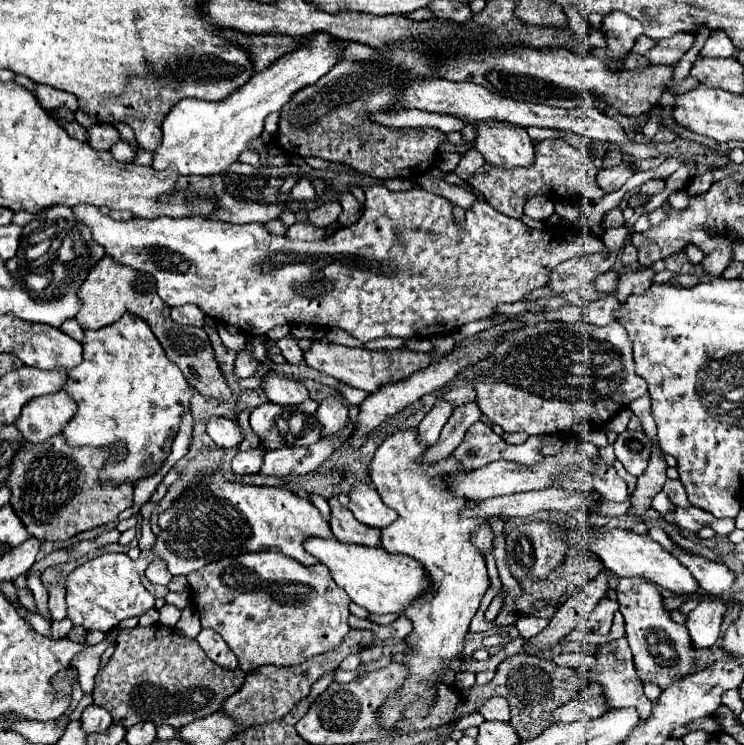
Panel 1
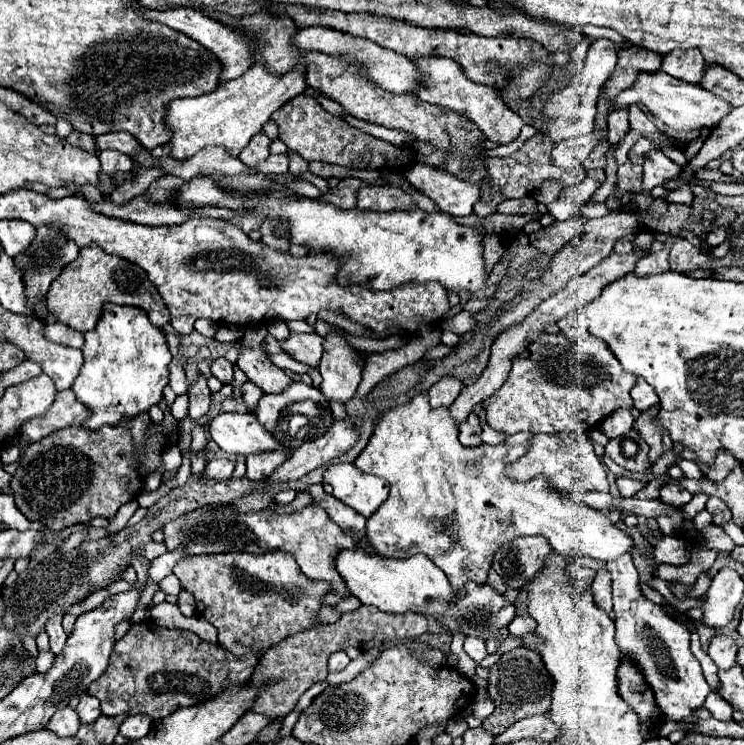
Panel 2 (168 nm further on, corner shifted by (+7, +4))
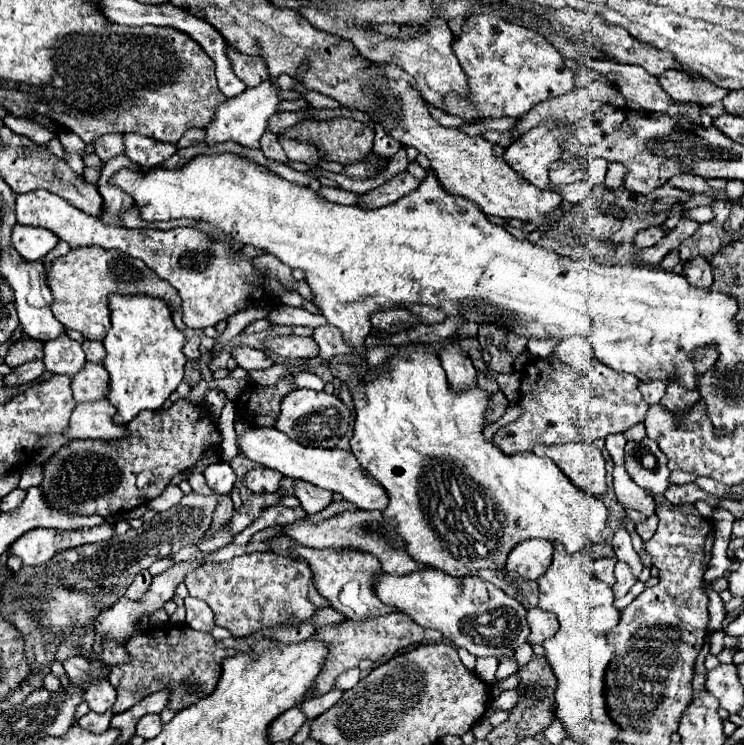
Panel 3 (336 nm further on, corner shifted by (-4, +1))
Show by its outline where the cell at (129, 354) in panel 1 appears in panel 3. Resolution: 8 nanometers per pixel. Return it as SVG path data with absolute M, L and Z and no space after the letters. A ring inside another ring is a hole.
M110 294L108 300L110 300L110 304L108 304L110 320L112 320L112 328L108 330L108 334L104 338L104 348L106 348L106 354L108 354L106 360L104 360L104 368L110 374L108 400L118 410L118 414L114 416L114 422L116 424L128 424L142 410L158 410L164 404L164 400L182 382L182 378L184 378L184 364L186 364L186 356L184 356L182 348L186 344L186 336L184 336L182 330L178 330L174 326L172 310L160 298L142 296L142 294L136 294L136 296Z

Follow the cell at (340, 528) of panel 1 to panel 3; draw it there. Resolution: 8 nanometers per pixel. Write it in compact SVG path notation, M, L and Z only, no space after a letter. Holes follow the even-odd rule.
M294 480L294 496L306 514L316 514L332 502L332 492L316 488L304 480Z

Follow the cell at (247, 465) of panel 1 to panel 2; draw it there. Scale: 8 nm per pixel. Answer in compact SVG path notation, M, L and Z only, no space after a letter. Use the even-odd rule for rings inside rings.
M213 459L213 461L207 461L207 467L205 467L205 473L211 479L229 479L233 471L235 471L235 463L229 459Z

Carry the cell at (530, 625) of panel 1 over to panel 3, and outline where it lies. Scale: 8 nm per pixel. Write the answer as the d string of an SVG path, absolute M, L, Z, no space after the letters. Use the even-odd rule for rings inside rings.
M540 608L528 610L528 624L532 628L532 634L528 636L530 644L542 644L544 640L552 638L558 628L558 620L554 614L544 612Z

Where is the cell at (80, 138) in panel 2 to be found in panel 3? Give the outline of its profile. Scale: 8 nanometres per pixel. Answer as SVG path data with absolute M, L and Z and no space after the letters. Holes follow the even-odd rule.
M108 134L100 136L100 140L94 140L96 154L100 156L102 162L108 162L114 156L124 154L124 138L120 134Z

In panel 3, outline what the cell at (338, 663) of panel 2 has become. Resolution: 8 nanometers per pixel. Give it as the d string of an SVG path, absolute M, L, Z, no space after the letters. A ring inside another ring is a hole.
M352 668L348 672L342 672L334 680L334 688L338 688L338 690L350 690L350 688L354 688L358 684L358 680L360 680L360 668Z

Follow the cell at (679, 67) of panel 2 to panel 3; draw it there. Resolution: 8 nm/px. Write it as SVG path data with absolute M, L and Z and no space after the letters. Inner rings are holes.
M664 72L658 78L660 88L674 100L674 102L694 102L700 106L708 106L716 100L722 100L728 90L712 84L710 80L688 80L684 72Z

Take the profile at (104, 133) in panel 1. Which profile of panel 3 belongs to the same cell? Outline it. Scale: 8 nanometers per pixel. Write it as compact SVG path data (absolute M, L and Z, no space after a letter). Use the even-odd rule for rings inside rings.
M128 134L124 136L124 146L126 146L126 156L138 164L140 168L152 168L168 160L170 156L176 154L178 146L176 144L162 144L158 140L152 140L148 136L140 134Z

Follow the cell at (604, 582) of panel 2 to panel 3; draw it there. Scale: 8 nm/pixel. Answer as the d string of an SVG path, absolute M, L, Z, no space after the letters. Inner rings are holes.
M618 560L618 562L616 562L616 584L612 586L614 596L616 596L616 598L622 598L624 594L628 594L628 590L630 590L636 582L638 582L638 578L632 574L630 566L628 566L626 562Z

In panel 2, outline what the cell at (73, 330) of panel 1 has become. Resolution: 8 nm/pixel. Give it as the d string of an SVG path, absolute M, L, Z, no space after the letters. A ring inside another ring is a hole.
M53 323L53 325L45 325L45 335L53 341L53 343L61 343L67 347L75 347L79 349L83 345L83 333L63 325L63 323Z

